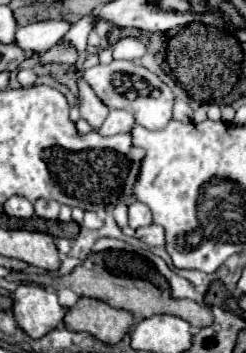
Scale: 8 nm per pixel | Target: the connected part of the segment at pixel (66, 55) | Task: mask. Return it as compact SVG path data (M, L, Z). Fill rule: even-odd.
M60 39L54 47L50 47L48 51L40 53L40 65L50 65L50 63L66 63L66 65L72 65L74 69L70 71L76 71L76 59L78 59L78 51L66 43L64 39Z

